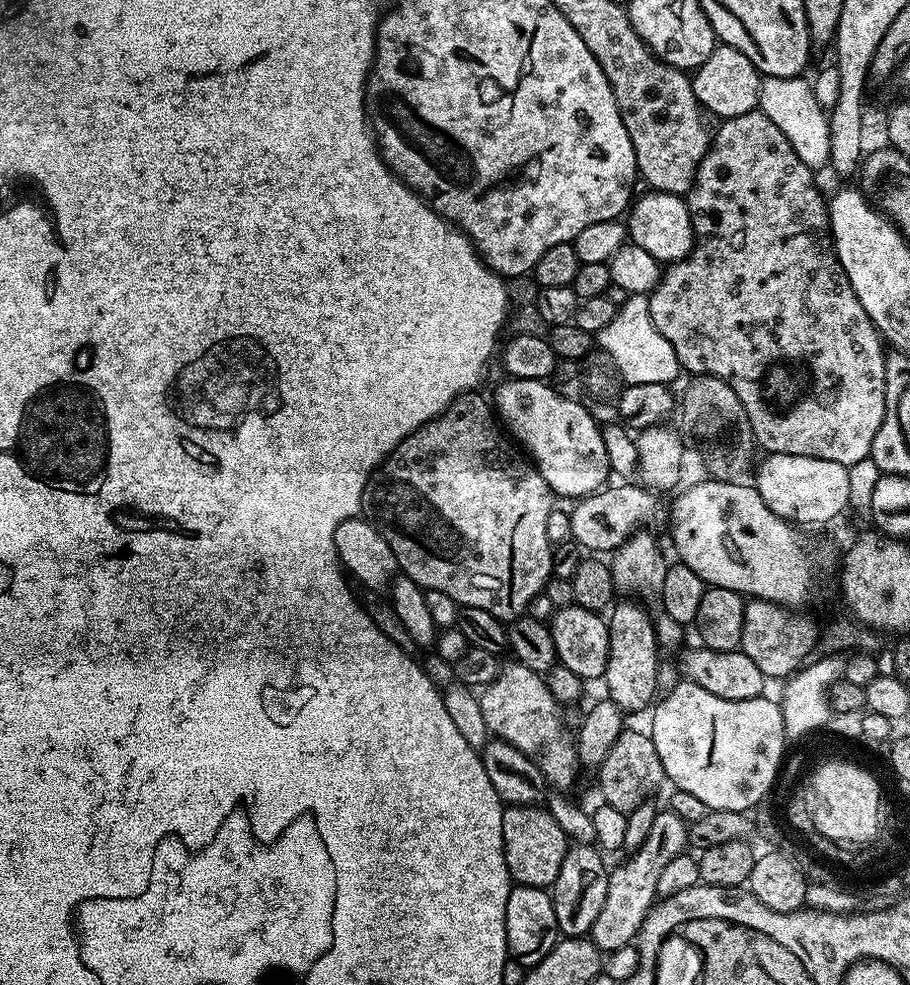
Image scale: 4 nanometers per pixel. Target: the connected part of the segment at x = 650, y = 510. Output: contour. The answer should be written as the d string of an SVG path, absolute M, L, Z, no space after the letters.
M624 482L621 488L604 488L585 500L575 501L576 509L568 522L572 526L572 536L592 554L611 554L628 541L629 536L643 529L656 516L656 500L647 492L649 489L635 488L632 482Z

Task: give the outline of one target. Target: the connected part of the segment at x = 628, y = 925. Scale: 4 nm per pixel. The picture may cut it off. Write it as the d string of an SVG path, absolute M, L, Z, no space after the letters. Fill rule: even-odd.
M671 810L657 811L654 826L650 826L650 834L646 834L646 842L642 842L638 851L631 853L625 864L611 869L602 910L590 931L590 939L597 948L611 954L639 937L644 919L657 903L656 887L663 868L674 858L685 855L689 844L690 828L685 820Z

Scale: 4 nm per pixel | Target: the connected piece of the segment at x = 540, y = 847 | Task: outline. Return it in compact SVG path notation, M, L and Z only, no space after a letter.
M508 806L498 816L498 837L505 843L505 860L511 879L517 885L551 889L566 858L570 841L567 834L554 822L543 807L517 808Z

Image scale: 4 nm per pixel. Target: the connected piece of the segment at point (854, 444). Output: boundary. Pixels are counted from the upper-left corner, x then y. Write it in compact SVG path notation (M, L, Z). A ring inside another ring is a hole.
M753 110L738 114L737 117L725 119L720 125L720 129L715 129L712 145L698 166L696 180L686 193L694 237L692 253L685 260L669 263L663 269L658 286L648 296L650 318L658 334L662 334L662 338L666 338L670 346L674 346L674 354L678 354L678 362L685 373L717 376L731 386L734 394L738 394L738 402L742 402L746 418L750 418L755 443L759 447L761 444L765 453L806 455L845 465L869 459L874 434L878 434L878 426L882 426L882 418L886 414L885 345L862 302L858 302L848 275L836 258L826 200L825 197L820 197L820 192L816 189L813 169L808 168L806 162L798 158L798 154L794 154L794 146L790 146L786 134L782 134L782 130L778 130L778 126L774 126L774 122L770 122L764 112Z

